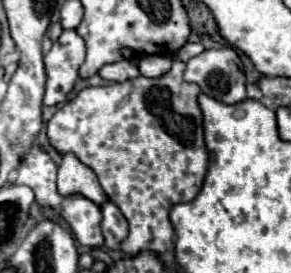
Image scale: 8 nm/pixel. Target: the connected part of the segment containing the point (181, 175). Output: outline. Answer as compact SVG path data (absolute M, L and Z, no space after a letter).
M177 52L171 54L173 68L163 78L143 78L115 82L109 86L83 88L73 100L65 102L53 118L47 122L47 134L51 144L59 152L75 152L77 158L93 168L107 198L129 220L129 236L121 242L121 250L129 256L139 252L173 252L169 210L179 202L193 200L201 186L209 164L209 154L203 140L203 114L197 104L199 86L183 80L185 62Z

